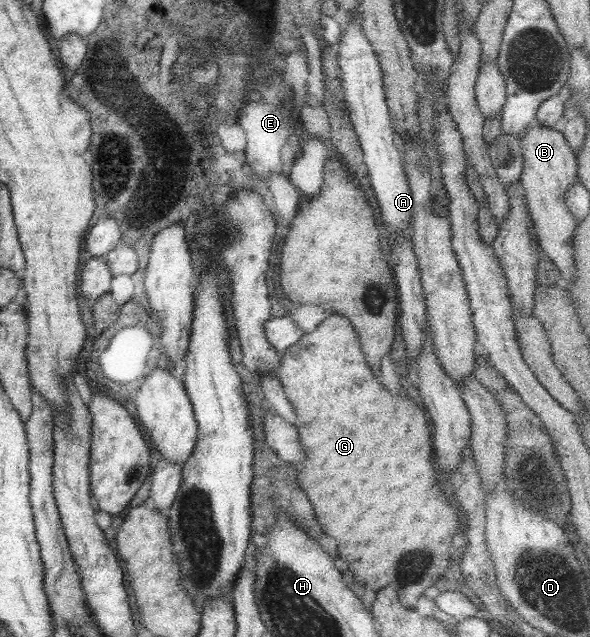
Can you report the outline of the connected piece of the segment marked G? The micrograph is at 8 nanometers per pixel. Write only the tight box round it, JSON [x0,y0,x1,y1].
[276,315,459,590]

